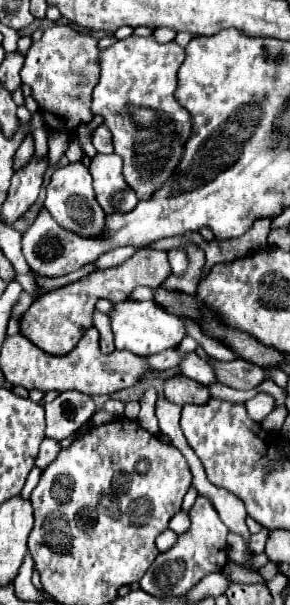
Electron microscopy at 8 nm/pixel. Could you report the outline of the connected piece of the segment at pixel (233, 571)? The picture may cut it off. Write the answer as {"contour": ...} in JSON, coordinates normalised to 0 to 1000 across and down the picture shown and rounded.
{"contour":[[[786,929],[766,947],[779,949],[790,955],[793,965],[838,964],[838,965],[876,965],[886,962],[914,964],[917,960],[903,955],[893,945],[862,945],[845,940],[831,940],[828,936]]]}

